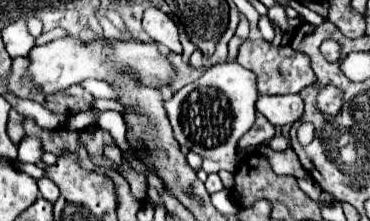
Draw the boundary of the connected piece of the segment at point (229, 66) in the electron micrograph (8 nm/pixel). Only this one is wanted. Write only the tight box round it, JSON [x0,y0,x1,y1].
[164,61,256,173]

